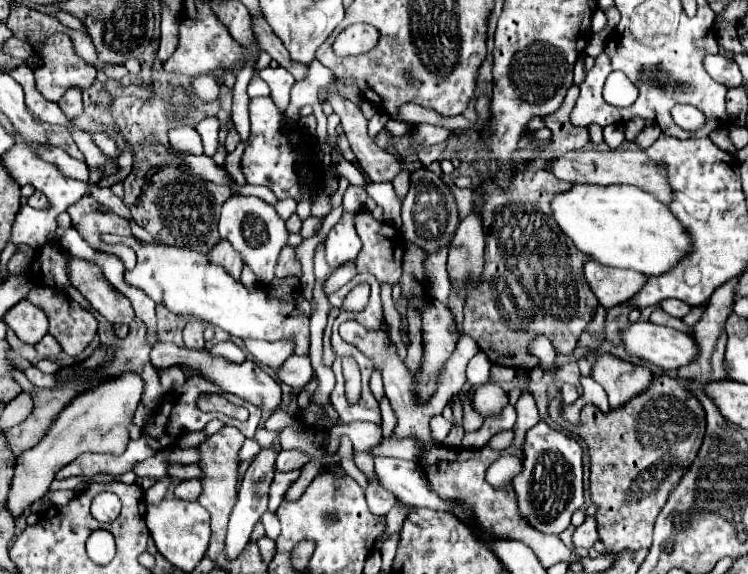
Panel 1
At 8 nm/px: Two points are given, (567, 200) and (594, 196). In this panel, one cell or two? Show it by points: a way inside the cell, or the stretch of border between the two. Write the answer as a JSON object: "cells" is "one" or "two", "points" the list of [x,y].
{"cells":"one","points":[[579,202]]}

